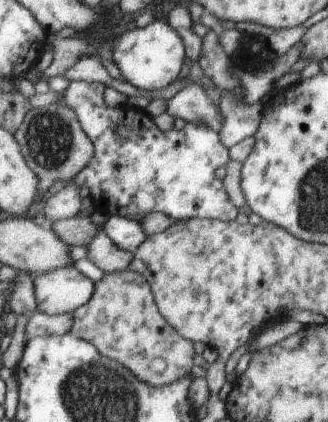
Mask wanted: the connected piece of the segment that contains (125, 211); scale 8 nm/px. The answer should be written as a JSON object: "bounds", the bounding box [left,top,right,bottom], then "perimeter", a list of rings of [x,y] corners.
{"bounds":[57,81,237,222],"perimeter":[[[69,81],[70,84],[57,102],[75,110],[85,133],[96,147],[94,160],[82,169],[72,181],[79,187],[87,187],[95,210],[109,216],[129,216],[142,220],[149,214],[166,213],[178,222],[195,218],[209,218],[233,221],[237,209],[231,205],[223,191],[223,183],[215,179],[215,169],[227,163],[227,150],[217,139],[217,134],[205,125],[186,123],[181,130],[162,130],[144,109],[130,104],[109,107],[105,103],[105,81]]]}

